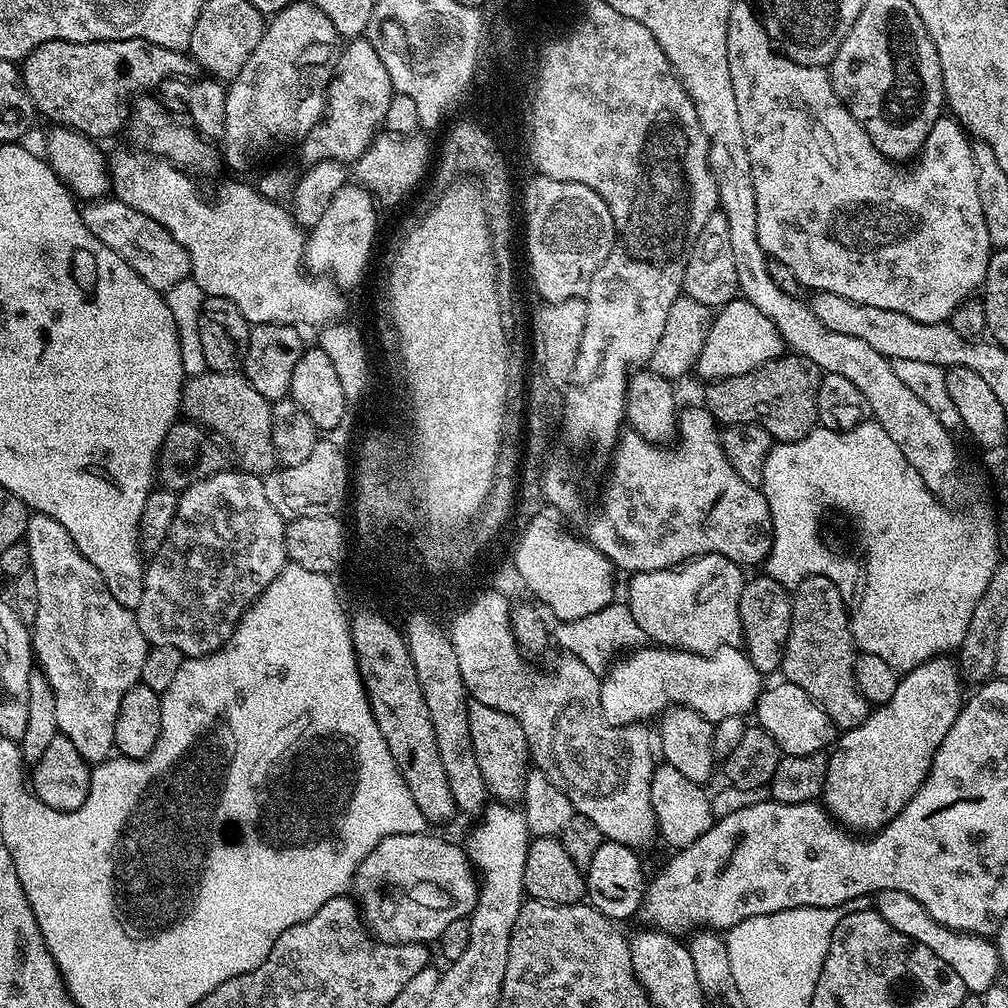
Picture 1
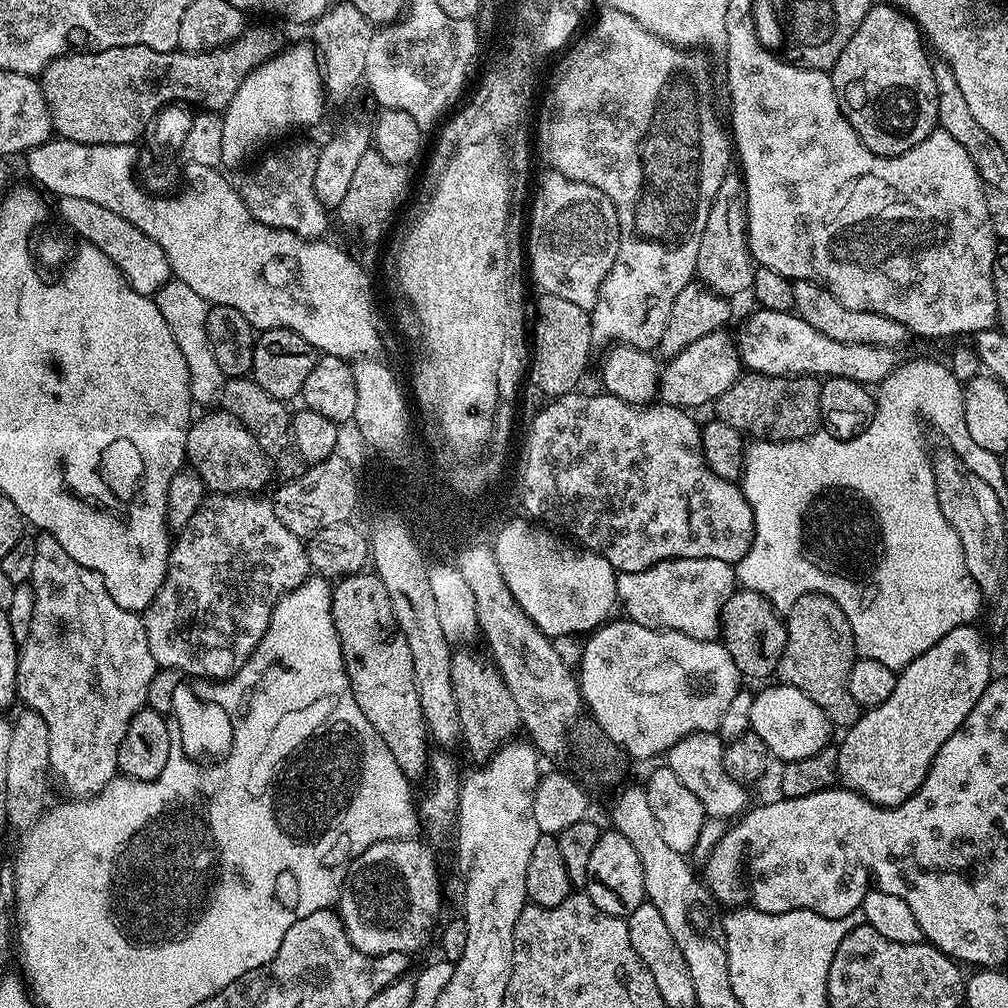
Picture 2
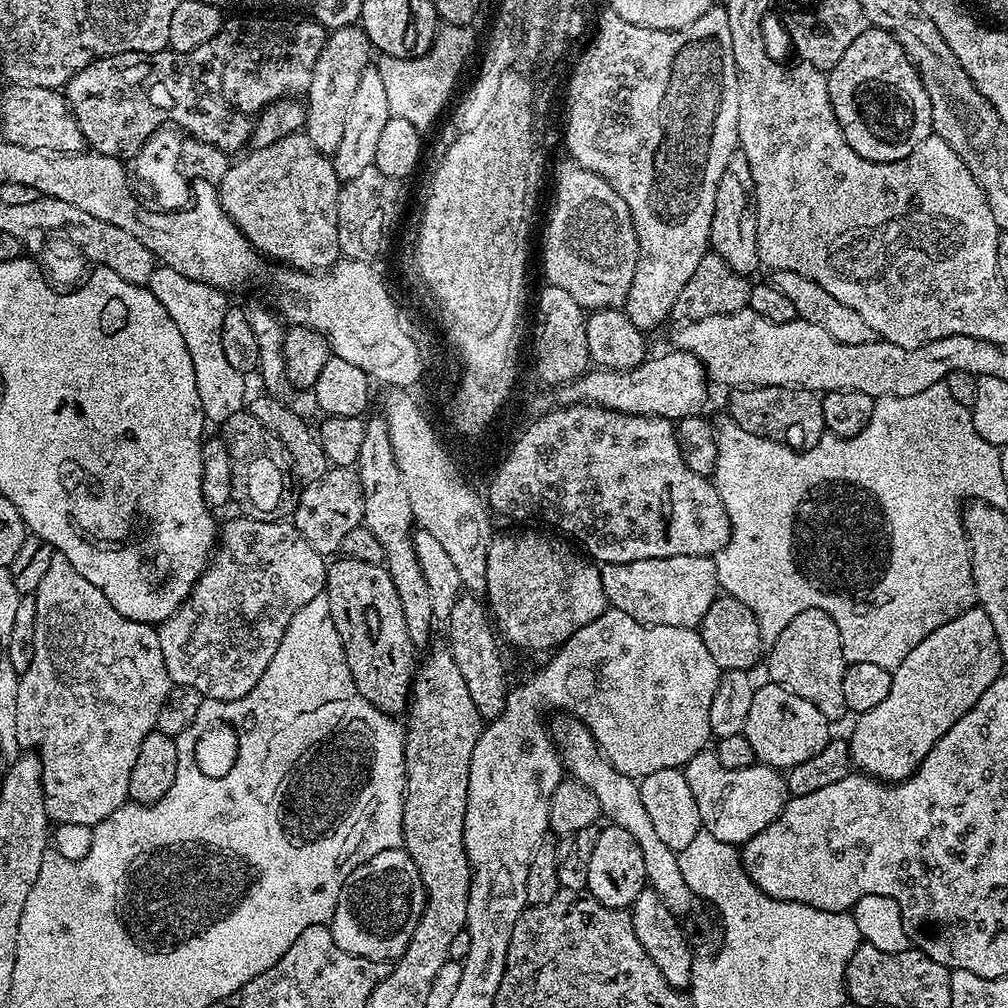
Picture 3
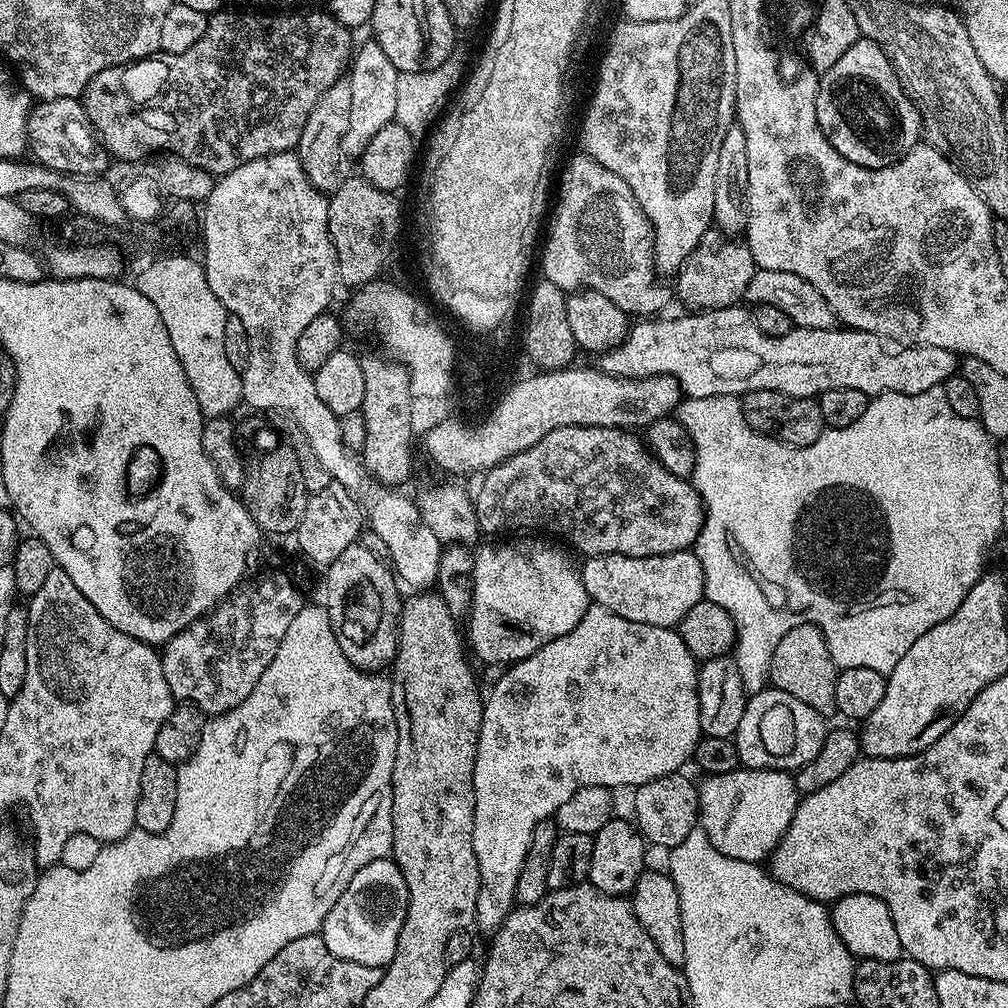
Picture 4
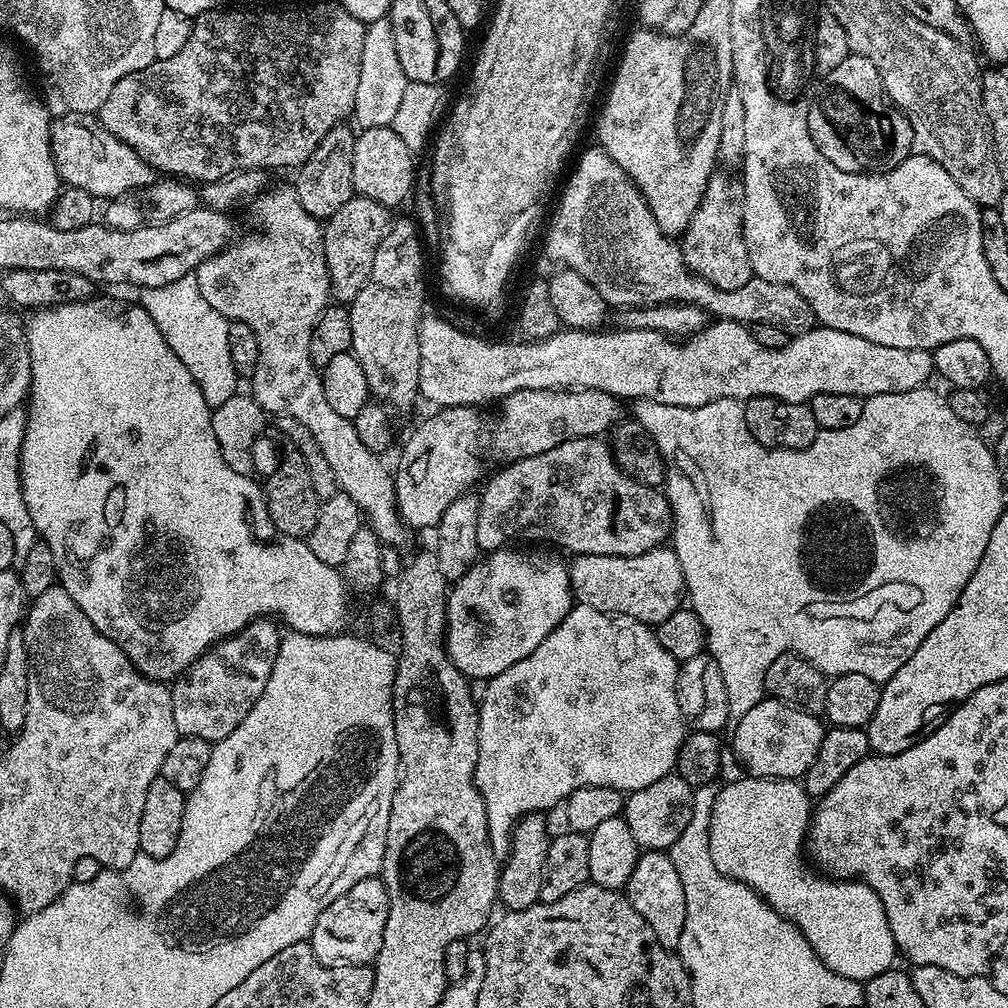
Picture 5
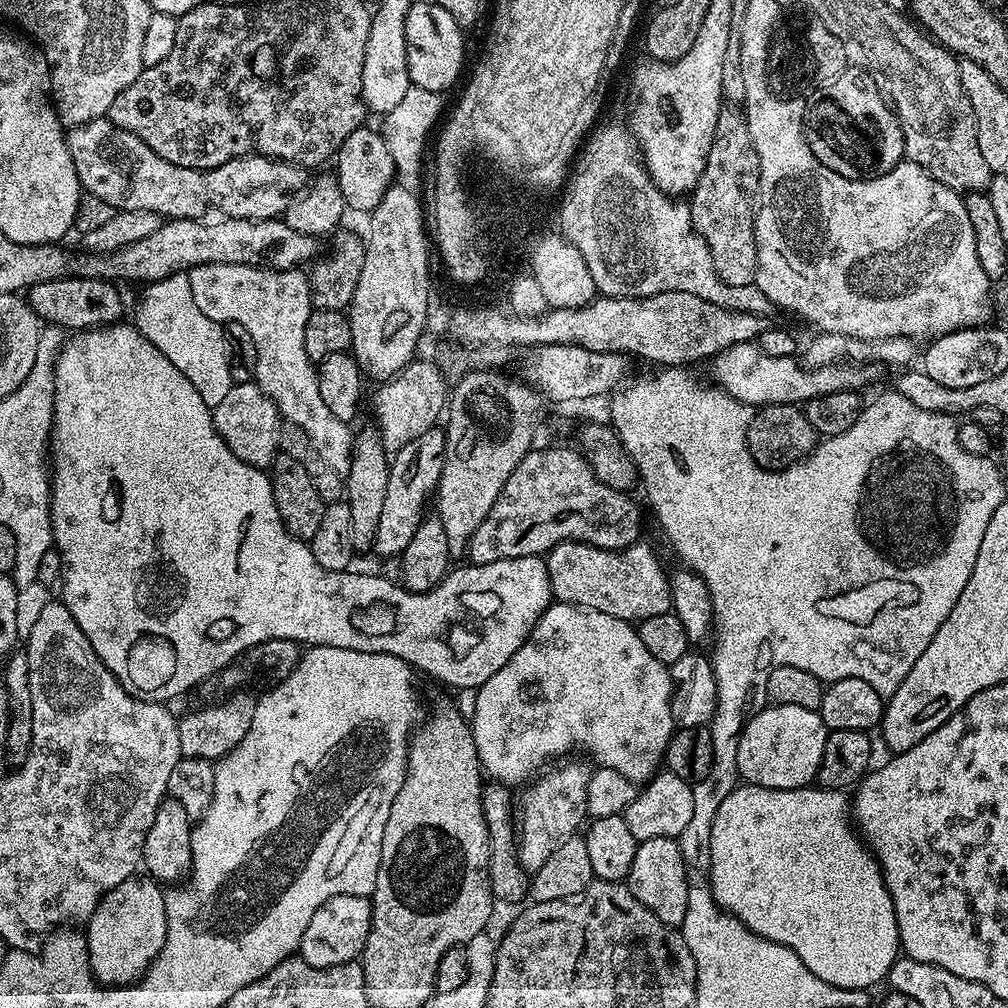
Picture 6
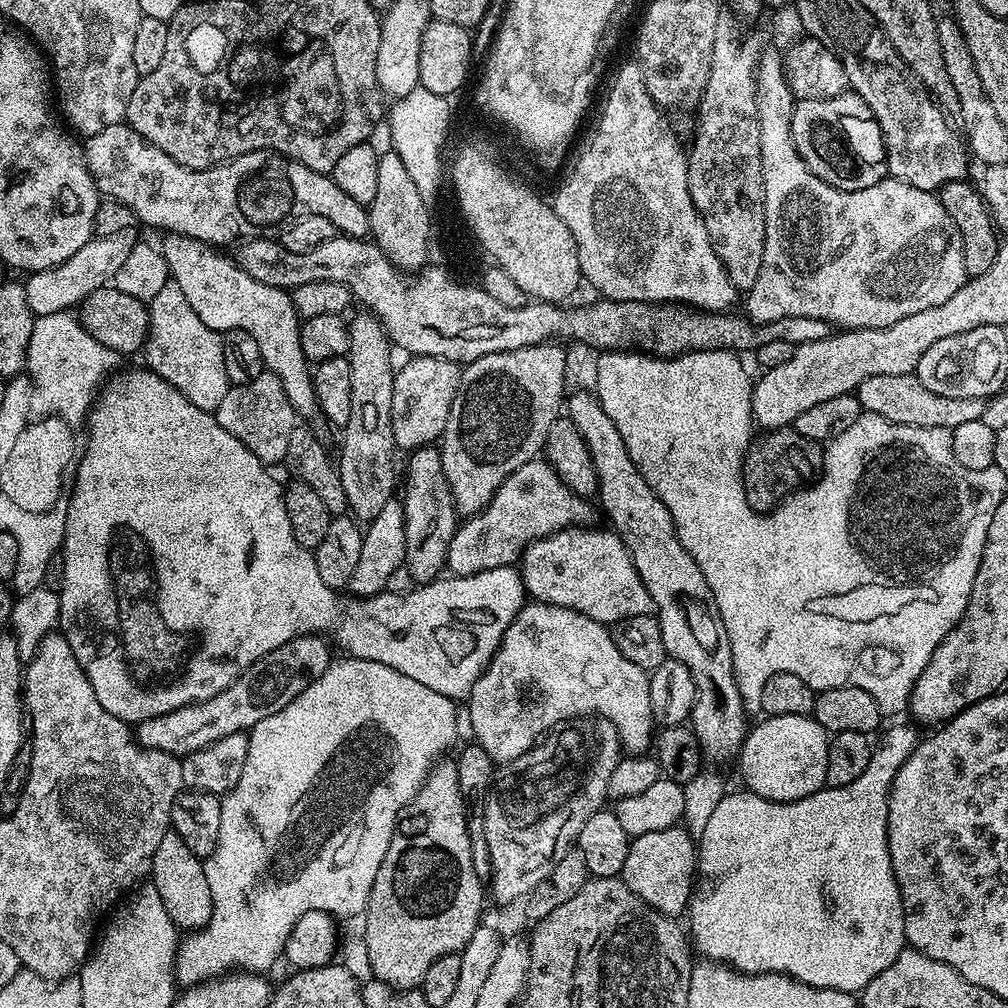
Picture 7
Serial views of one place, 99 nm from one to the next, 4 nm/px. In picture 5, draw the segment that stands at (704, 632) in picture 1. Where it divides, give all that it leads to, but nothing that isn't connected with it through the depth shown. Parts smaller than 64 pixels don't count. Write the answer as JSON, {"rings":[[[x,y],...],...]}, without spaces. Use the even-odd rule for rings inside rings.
{"rings":[[[668,546],[652,548],[637,556],[586,554],[573,561],[568,570],[573,597],[581,604],[594,606],[594,610],[629,616],[655,626],[679,610],[686,596],[682,566]]]}

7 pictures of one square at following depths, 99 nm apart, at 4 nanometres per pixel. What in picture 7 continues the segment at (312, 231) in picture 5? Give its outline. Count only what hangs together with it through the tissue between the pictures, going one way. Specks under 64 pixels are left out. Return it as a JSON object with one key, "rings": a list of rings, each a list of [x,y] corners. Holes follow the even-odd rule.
{"rings":[[[168,234],[163,238],[165,240],[164,246],[162,245],[162,253],[168,264],[171,283],[177,284],[182,289],[182,294],[186,294],[186,302],[190,302],[194,314],[198,314],[198,318],[202,318],[202,322],[206,322],[206,326],[210,326],[221,334],[228,332],[231,328],[246,330],[246,334],[250,334],[250,338],[254,338],[254,342],[258,342],[258,350],[262,350],[265,369],[273,372],[282,382],[282,390],[286,390],[286,398],[297,417],[304,418],[304,416],[312,415],[315,417],[318,409],[312,385],[312,368],[308,359],[302,354],[300,345],[302,317],[297,312],[291,295],[285,289],[275,288],[250,278],[250,274],[246,274],[235,263],[216,264],[216,256],[212,253],[215,251],[202,240],[179,234]]]}

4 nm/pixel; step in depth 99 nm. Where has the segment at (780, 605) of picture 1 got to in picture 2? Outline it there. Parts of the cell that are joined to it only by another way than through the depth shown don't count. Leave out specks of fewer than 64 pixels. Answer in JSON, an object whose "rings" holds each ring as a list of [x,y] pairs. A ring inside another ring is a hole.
{"rings":[[[740,588],[720,608],[719,639],[724,649],[734,658],[741,677],[748,680],[764,680],[776,676],[782,650],[786,646],[786,624],[781,613],[762,594],[749,588]]]}

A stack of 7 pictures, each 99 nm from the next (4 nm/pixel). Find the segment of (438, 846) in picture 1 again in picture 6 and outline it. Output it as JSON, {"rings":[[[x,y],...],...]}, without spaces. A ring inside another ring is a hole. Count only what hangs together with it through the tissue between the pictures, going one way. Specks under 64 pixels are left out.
{"rings":[[[335,896],[318,910],[314,910],[314,918],[310,918],[310,926],[306,926],[306,934],[302,934],[302,942],[298,949],[299,959],[305,960],[315,968],[329,968],[339,964],[353,963],[363,953],[366,938],[372,925],[372,901],[366,896]]]}

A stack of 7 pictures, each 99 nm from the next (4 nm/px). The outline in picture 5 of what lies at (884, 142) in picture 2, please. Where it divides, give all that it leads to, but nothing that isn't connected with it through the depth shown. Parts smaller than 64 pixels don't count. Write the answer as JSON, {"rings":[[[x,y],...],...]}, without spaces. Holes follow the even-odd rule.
{"rings":[[[850,54],[842,58],[842,63],[834,66],[830,74],[819,77],[820,89],[816,97],[811,97],[808,106],[808,129],[810,138],[814,138],[814,146],[838,166],[838,170],[847,172],[885,172],[898,166],[912,152],[911,124],[884,92],[882,78],[878,67],[866,56]]]}

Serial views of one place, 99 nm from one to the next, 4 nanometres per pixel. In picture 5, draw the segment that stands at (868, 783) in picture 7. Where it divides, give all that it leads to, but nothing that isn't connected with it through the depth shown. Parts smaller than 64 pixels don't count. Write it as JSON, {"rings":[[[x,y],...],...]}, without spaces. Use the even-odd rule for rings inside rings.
{"rings":[[[747,779],[736,780],[716,793],[710,818],[710,858],[714,858],[714,866],[718,866],[723,876],[749,884],[775,912],[796,925],[830,970],[863,982],[893,967],[898,960],[898,949],[878,894],[858,880],[833,880],[815,871],[804,872],[808,824],[812,821],[814,804],[803,783],[799,779]]]}

